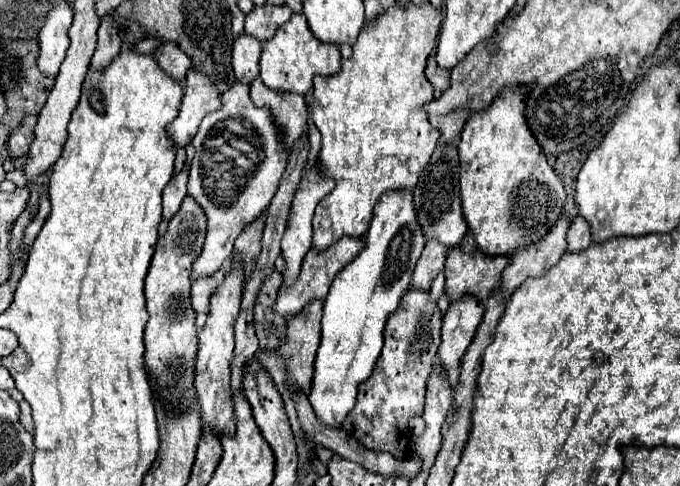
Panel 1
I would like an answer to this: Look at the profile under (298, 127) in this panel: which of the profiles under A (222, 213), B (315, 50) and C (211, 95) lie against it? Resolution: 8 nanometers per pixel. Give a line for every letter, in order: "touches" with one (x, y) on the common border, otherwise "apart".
A: touches (271, 114)
B: touches (279, 89)
C: apart

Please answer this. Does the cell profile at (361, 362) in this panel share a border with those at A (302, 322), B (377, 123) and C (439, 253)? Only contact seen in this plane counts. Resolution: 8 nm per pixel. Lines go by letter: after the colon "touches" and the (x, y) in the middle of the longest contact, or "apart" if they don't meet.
A: touches (318, 346)
B: touches (378, 200)
C: touches (415, 263)

